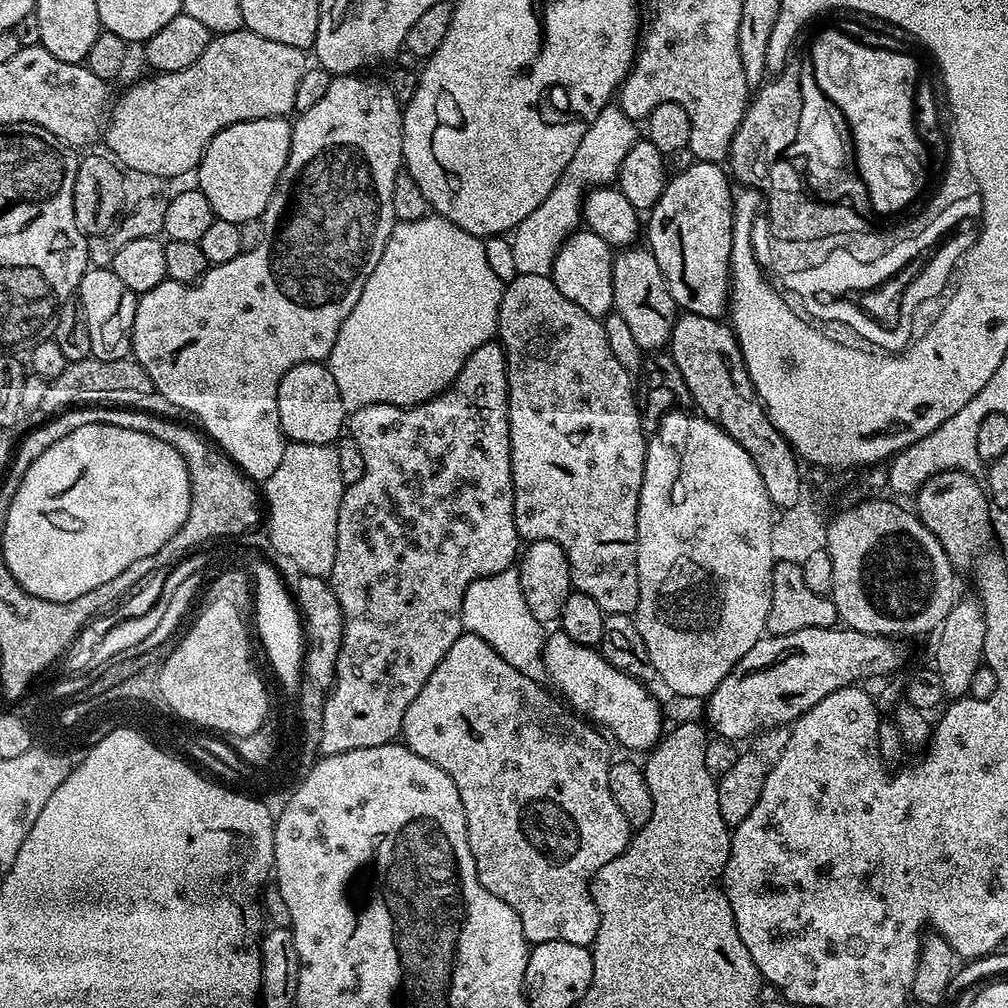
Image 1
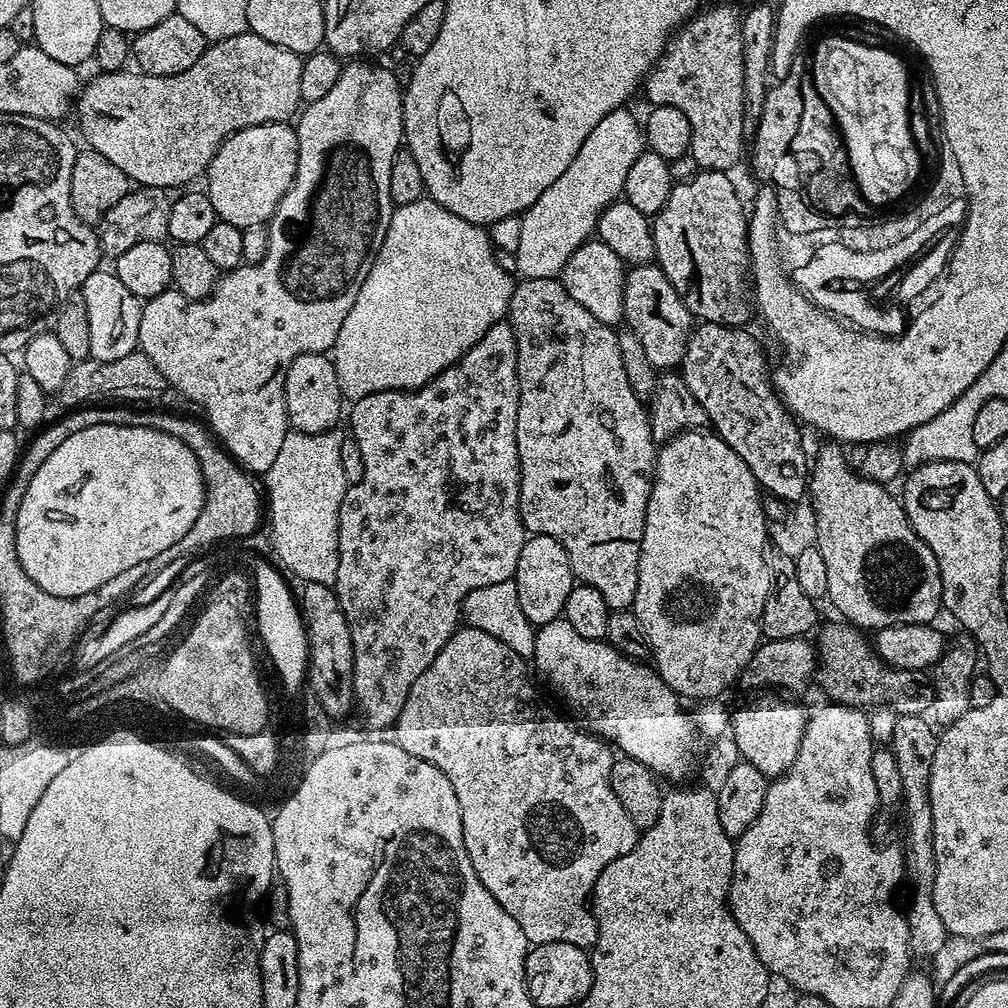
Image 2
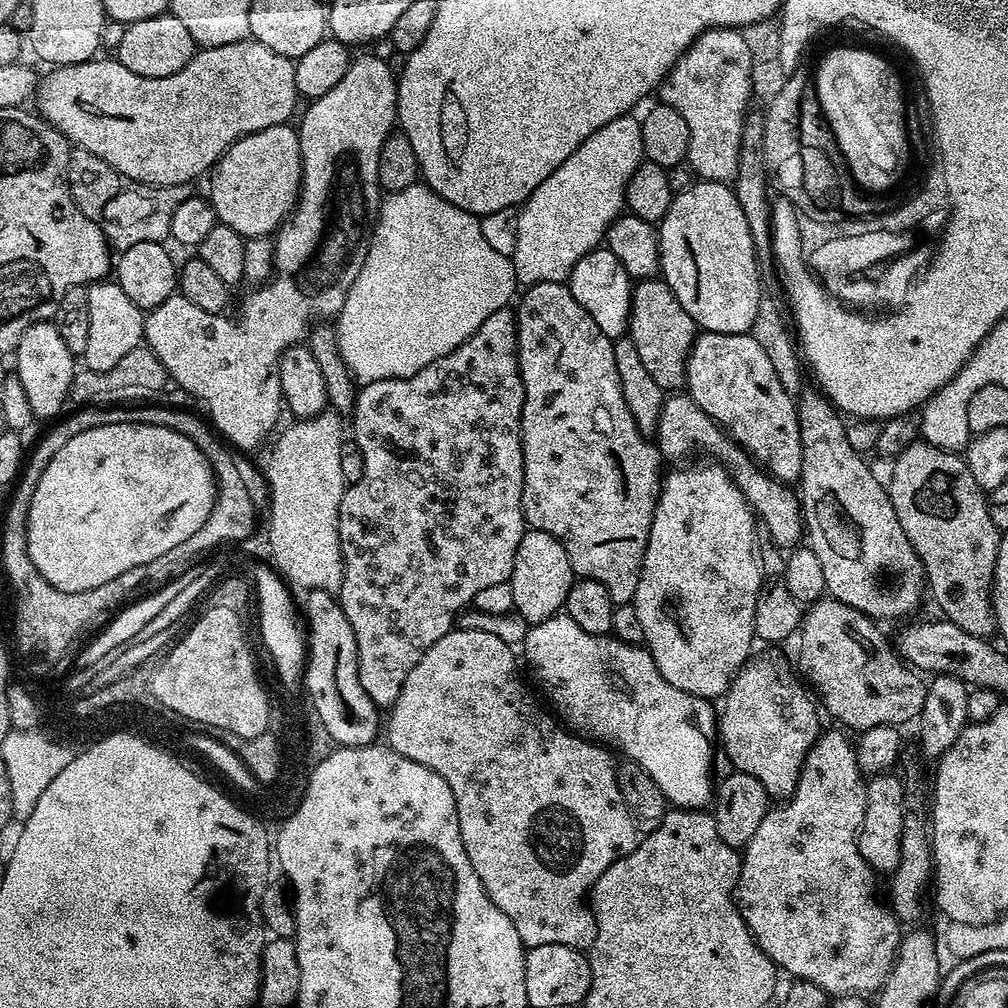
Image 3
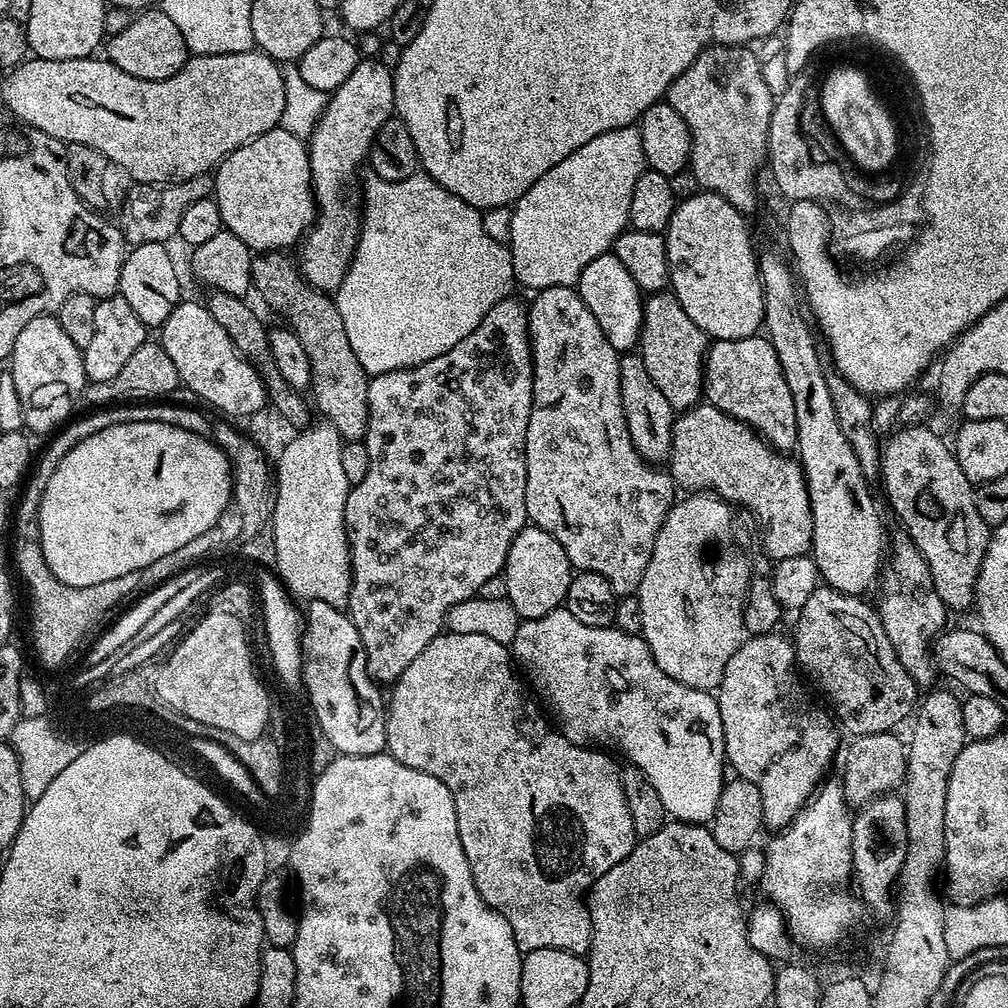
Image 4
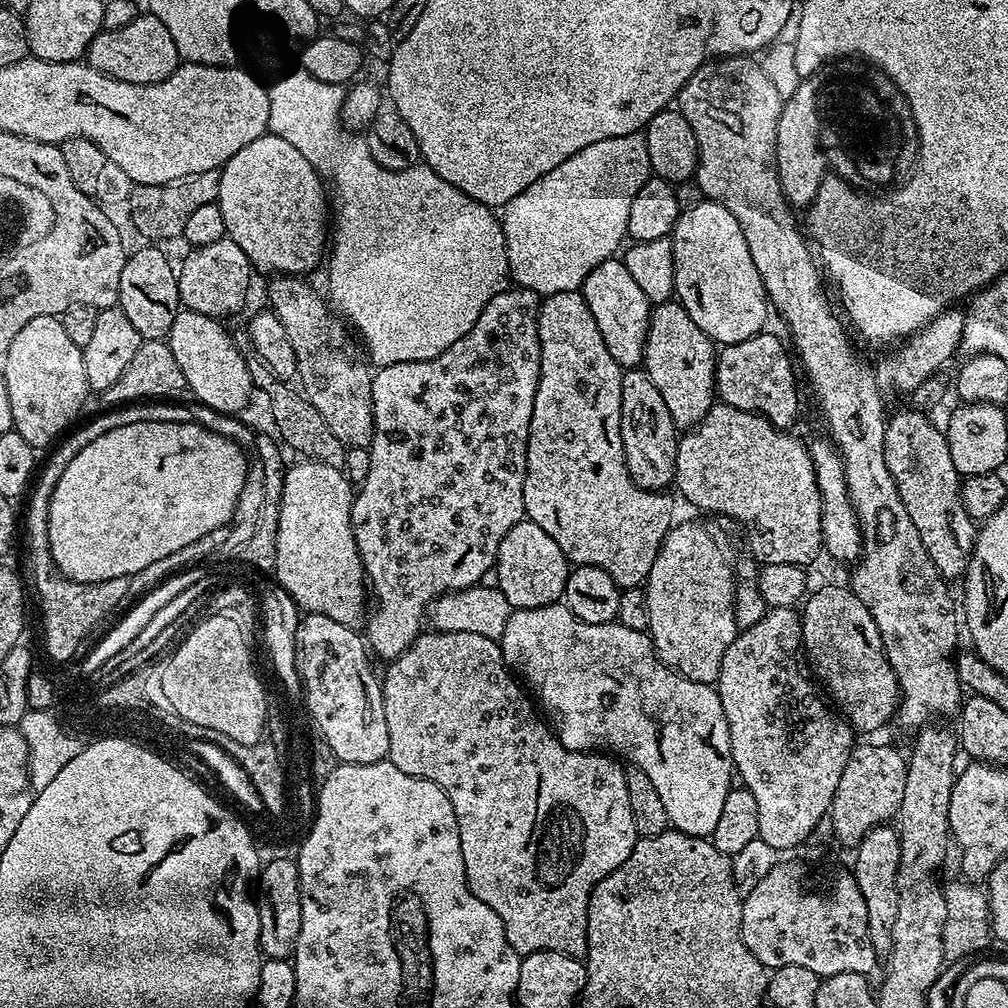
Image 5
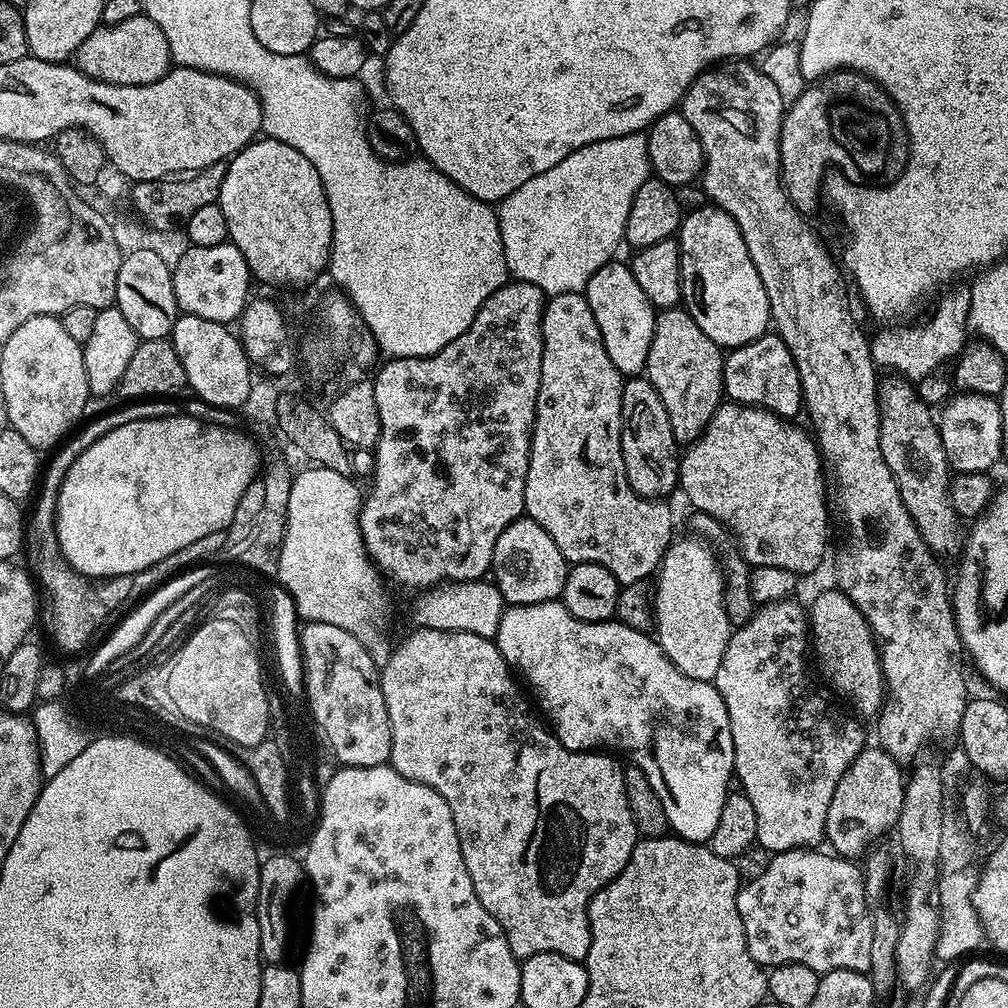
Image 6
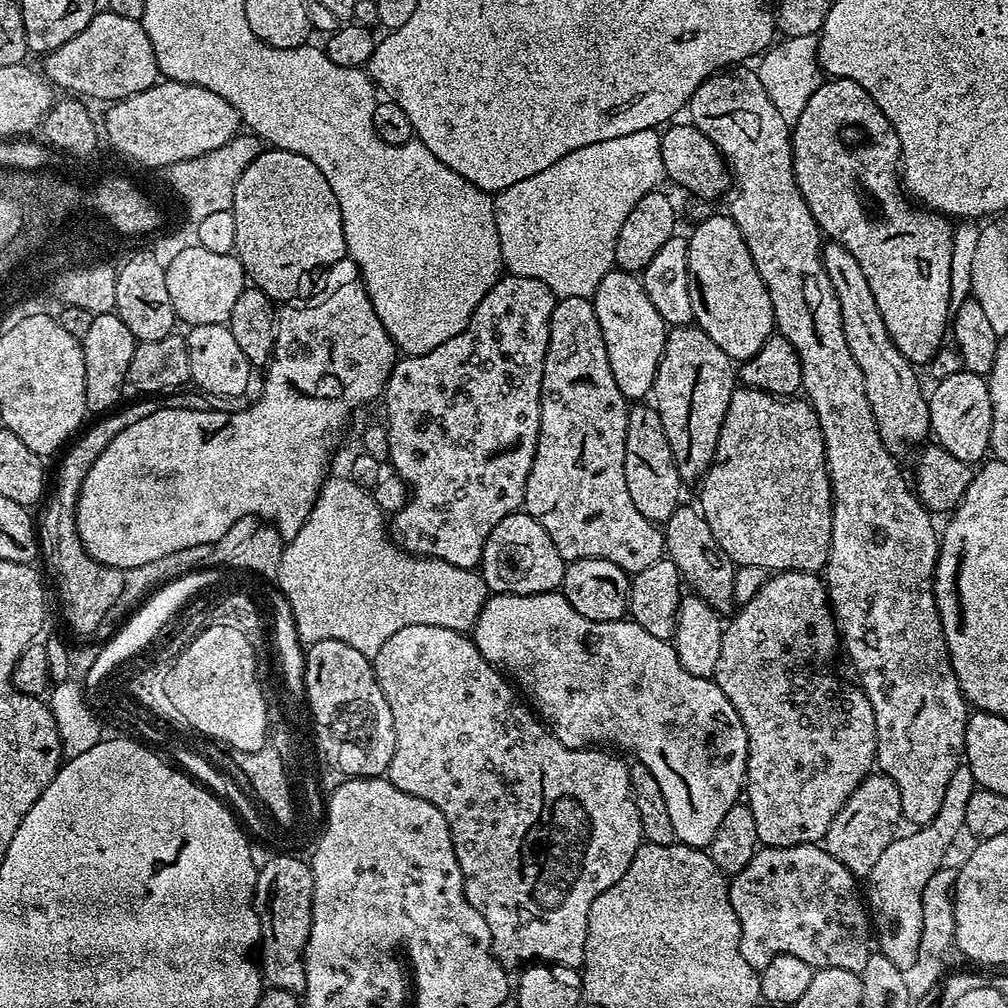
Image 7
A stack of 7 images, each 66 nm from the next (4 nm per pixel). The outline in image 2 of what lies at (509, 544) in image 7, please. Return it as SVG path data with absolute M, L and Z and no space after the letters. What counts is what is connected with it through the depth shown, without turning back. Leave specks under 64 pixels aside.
M529 535L522 546L522 554L518 554L514 579L518 590L518 606L522 606L522 614L526 614L533 626L563 617L566 598L570 598L570 590L574 586L574 577L570 558L557 540L549 536Z

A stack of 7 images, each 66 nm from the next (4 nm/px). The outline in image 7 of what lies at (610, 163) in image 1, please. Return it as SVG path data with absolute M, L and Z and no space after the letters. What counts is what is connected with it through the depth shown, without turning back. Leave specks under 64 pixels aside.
M657 129L634 130L634 134L622 134L622 138L606 138L602 142L590 142L590 146L582 146L554 162L554 166L546 166L539 174L530 174L530 178L522 178L522 182L514 182L506 190L495 193L496 225L498 226L498 242L502 250L505 269L513 276L538 278L538 282L546 282L557 298L561 296L587 296L591 298L596 293L598 282L606 278L606 274L613 271L616 263L616 247L618 246L618 230L622 230L622 222L630 215L630 210L638 206L641 198L646 194L657 191L661 187L660 180L665 179L660 153L660 132Z

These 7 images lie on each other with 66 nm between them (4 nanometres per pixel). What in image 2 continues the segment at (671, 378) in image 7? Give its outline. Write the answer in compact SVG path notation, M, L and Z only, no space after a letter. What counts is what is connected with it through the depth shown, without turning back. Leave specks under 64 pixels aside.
M638 264L627 269L624 278L624 318L627 331L638 338L650 366L657 370L672 370L684 358L684 341L694 327L694 317L682 302L678 290L666 278L659 264Z

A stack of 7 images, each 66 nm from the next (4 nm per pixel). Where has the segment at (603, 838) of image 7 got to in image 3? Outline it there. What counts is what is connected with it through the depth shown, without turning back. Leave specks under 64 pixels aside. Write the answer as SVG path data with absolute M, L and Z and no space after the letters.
M453 627L451 632L438 638L438 642L434 642L434 646L430 646L430 650L422 654L418 666L414 666L414 670L406 674L406 682L402 682L402 690L386 716L386 743L389 748L402 754L402 758L410 758L410 762L418 762L434 770L434 774L438 774L446 782L446 786L450 786L456 799L458 830L462 834L462 846L466 846L466 858L470 858L470 866L474 866L478 882L482 882L494 906L498 906L498 910L502 910L502 914L506 914L506 918L514 922L514 930L518 930L518 938L525 949L534 946L570 946L588 950L596 937L596 919L592 917L588 901L594 882L602 878L602 874L614 861L636 848L638 833L626 810L626 802L622 802L622 794L618 790L617 761L612 760L613 753L607 747L573 734L558 723L555 715L547 716L543 706L528 693L528 688L516 669L516 656L512 652L515 652L513 645L502 642L502 638L494 634Z

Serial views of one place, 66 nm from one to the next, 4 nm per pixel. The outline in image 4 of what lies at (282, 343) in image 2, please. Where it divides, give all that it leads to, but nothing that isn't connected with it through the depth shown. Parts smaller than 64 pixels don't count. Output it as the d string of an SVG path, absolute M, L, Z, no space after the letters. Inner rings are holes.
M361 59L354 74L350 74L350 78L346 78L346 82L342 82L342 86L327 97L324 112L311 136L307 137L318 215L298 244L298 269L315 289L339 288L356 252L362 219L360 167L365 167L374 134L378 134L382 122L393 119L392 74L393 69L382 66L375 59ZM181 302L166 318L159 329L158 342L170 354L174 361L174 370L178 370L181 385L189 388L200 400L205 400L212 408L217 408L228 418L242 416L249 418L266 404L264 381L255 368L241 356L240 352L230 342L230 334L214 322L203 303L187 304Z

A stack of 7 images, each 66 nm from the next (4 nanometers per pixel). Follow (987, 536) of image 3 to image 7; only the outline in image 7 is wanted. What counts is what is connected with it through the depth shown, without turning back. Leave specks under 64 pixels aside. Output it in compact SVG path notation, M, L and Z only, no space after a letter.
M828 242L821 247L820 261L826 270L826 278L830 278L830 286L834 286L834 298L838 298L838 310L842 314L842 334L846 334L846 346L850 346L850 354L854 354L854 362L858 362L858 370L862 370L866 398L870 402L870 410L874 414L878 434L890 455L903 457L903 452L910 451L915 444L923 445L925 443L923 440L929 439L932 423L926 388L924 392L919 378L916 377L917 369L894 346L886 330L886 322L882 322L882 310L878 310L878 302L874 302L874 290L870 290L870 282L866 282L866 274L862 274L862 266L858 266L858 258L854 258L854 254L846 250L846 246Z

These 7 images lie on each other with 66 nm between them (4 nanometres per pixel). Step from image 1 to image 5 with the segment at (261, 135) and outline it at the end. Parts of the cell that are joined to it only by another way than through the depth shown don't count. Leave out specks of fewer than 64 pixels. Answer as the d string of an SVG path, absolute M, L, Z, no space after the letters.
M265 134L254 138L250 146L242 146L242 150L230 157L219 171L218 203L226 222L227 239L242 246L242 254L246 254L257 273L303 277L308 274L306 272L314 271L319 264L321 267L326 252L324 239L327 241L330 236L330 200L326 195L325 181L316 168L310 166L306 158L302 158L299 150L294 150L286 138Z

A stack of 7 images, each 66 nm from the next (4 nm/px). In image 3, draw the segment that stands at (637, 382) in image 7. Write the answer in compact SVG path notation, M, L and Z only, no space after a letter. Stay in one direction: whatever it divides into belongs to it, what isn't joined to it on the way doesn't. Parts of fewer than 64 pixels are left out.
M607 246L595 248L587 252L574 266L566 281L568 289L578 298L578 306L594 318L598 330L606 334L614 342L621 339L629 331L628 320L632 317L632 290L634 281L631 276L622 270L622 262L610 254Z

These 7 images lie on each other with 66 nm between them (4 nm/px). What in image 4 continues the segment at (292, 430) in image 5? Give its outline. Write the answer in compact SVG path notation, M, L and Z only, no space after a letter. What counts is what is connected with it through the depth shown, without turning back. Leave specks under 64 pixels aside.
M215 290L209 291L207 295L206 307L208 313L214 318L214 322L218 322L218 326L222 326L222 330L226 330L226 334L230 334L230 342L234 342L234 346L241 356L255 368L261 380L264 381L264 391L270 401L270 408L280 415L280 419L285 425L296 430L303 429L309 423L308 408L304 405L303 398L300 397L303 395L297 389L290 387L286 378L282 378L282 374L278 374L278 366L274 366L274 358L268 349L269 329L264 328L263 322L256 317L255 310L247 304L249 301Z

